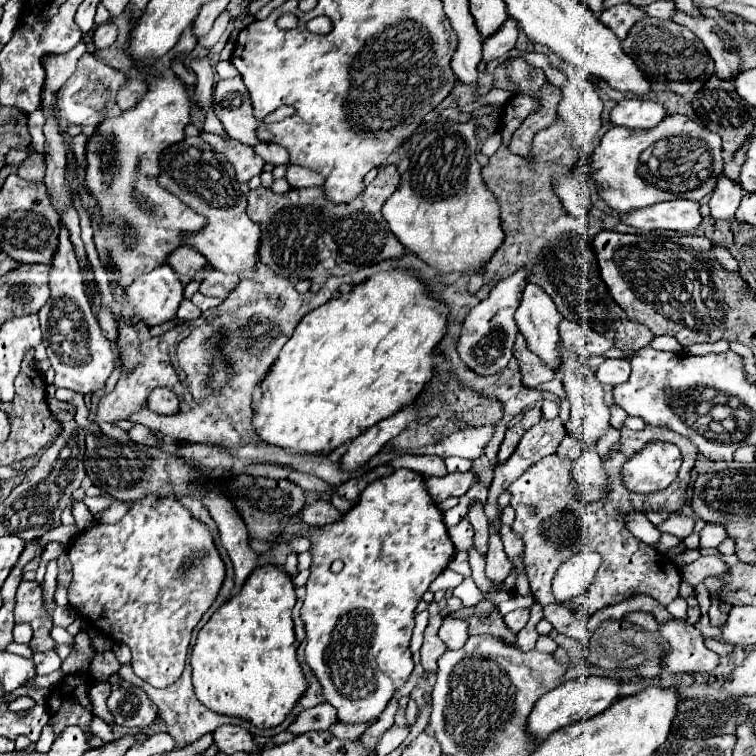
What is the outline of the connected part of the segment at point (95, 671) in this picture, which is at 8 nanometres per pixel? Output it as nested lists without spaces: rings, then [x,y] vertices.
[[[109,650],[109,652],[103,652],[103,654],[95,654],[91,668],[89,668],[89,674],[97,682],[107,682],[107,678],[111,674],[117,674],[119,668],[121,668],[121,664],[117,662],[115,654]]]

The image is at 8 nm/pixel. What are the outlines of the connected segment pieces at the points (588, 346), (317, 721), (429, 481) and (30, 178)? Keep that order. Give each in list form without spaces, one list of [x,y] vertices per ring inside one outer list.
[[[571,320],[559,322],[559,334],[561,334],[561,340],[567,346],[567,350],[575,350],[575,354],[579,354],[579,356],[589,356],[589,354],[599,356],[613,346],[613,342],[609,338],[605,338],[603,334],[597,334],[597,332],[585,328],[583,324],[577,324]]]
[[[319,704],[315,708],[303,710],[299,718],[289,726],[289,732],[293,734],[303,734],[309,730],[327,730],[333,722],[337,722],[335,708],[331,704]]]
[[[465,472],[465,474],[447,474],[443,478],[437,476],[425,476],[425,486],[433,502],[439,505],[449,497],[461,497],[471,486],[477,482],[475,472]]]
[[[31,152],[31,156],[19,166],[17,174],[27,182],[43,184],[43,178],[45,178],[45,162],[43,162],[43,158],[39,154]]]

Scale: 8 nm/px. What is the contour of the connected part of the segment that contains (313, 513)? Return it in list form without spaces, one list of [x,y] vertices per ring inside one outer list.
[[[319,500],[303,510],[303,520],[311,526],[323,526],[341,518],[342,514],[330,502],[324,500]]]

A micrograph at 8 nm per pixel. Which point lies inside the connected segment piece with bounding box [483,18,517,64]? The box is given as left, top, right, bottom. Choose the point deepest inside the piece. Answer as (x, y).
(494, 47)

